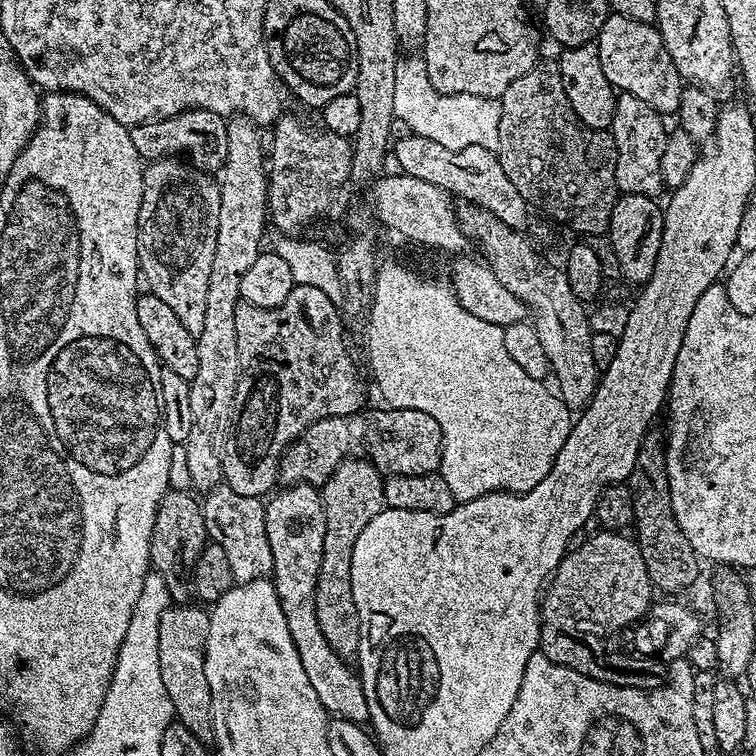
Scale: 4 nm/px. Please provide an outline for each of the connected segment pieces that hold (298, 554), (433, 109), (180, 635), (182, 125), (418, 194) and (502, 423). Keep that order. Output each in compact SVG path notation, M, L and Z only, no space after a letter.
M314 484L281 487L267 501L264 521L272 555L270 579L276 585L276 597L282 606L282 614L286 614L286 630L290 630L290 638L294 638L294 650L298 650L298 658L302 658L302 670L306 670L306 678L310 678L310 686L314 686L318 702L322 702L325 713L333 717L367 725L364 683L353 669L352 672L348 669L349 661L330 650L330 642L326 642L326 634L322 634L322 626L318 626L316 583L318 566L322 566L322 538L326 538L326 514L321 489Z
M405 55L394 78L394 110L396 118L410 126L413 134L425 136L434 142L452 146L460 140L464 144L492 146L500 139L498 122L500 105L491 96L442 96L428 81L428 70L419 55Z
M192 602L177 603L168 607L162 614L162 622L158 626L158 660L162 668L162 682L165 683L173 713L178 717L178 722L184 726L203 744L211 743L213 734L213 696L210 694L210 684L206 679L205 650L206 638L210 630L208 612Z
M188 108L161 120L148 120L144 124L133 124L130 142L138 150L141 160L151 162L165 158L183 158L201 172L216 174L226 162L228 120L205 108Z
M403 174L388 175L381 175L370 184L372 188L370 207L375 219L381 225L384 223L386 227L393 228L398 235L414 240L418 244L441 248L444 252L452 252L451 254L463 253L466 237L454 204L452 208L453 197L443 188L431 185L422 178Z
M384 264L379 265L376 273L376 282L372 293L372 306L367 313L368 319L368 364L372 367L372 376L376 379L376 388L380 391L383 402L390 408L409 408L410 410L422 410L422 414L430 414L434 422L442 430L442 462L440 463L439 475L450 486L450 494L454 494L457 502L473 500L479 496L485 496L491 492L528 492L554 466L554 458L558 458L558 450L566 442L574 423L573 413L560 399L559 395L551 387L547 388L544 380L535 380L510 358L506 350L506 338L503 328L490 322L482 322L482 318L474 318L470 310L466 310L458 302L458 298L453 294L451 287L447 283L439 284L436 280L427 280L420 272L415 272L412 268L407 268L404 264Z

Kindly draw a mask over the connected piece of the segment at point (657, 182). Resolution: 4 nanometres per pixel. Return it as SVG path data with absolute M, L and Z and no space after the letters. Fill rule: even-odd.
M629 92L617 95L610 131L616 143L616 187L621 193L655 197L656 191L665 187L662 154L668 141L669 129L664 128L664 120L665 117L642 102L642 98L634 98L634 94Z

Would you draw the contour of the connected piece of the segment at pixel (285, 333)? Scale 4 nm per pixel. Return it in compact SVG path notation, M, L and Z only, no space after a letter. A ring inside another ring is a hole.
M298 284L290 290L290 298L277 308L255 308L253 304L243 302L238 304L234 321L240 369L236 384L234 434L227 437L221 455L223 483L228 484L230 490L238 490L238 494L247 496L267 497L277 487L284 449L296 437L322 418L350 416L365 407L360 376L344 345L344 324L340 321L342 312L332 300L335 299L318 286Z

